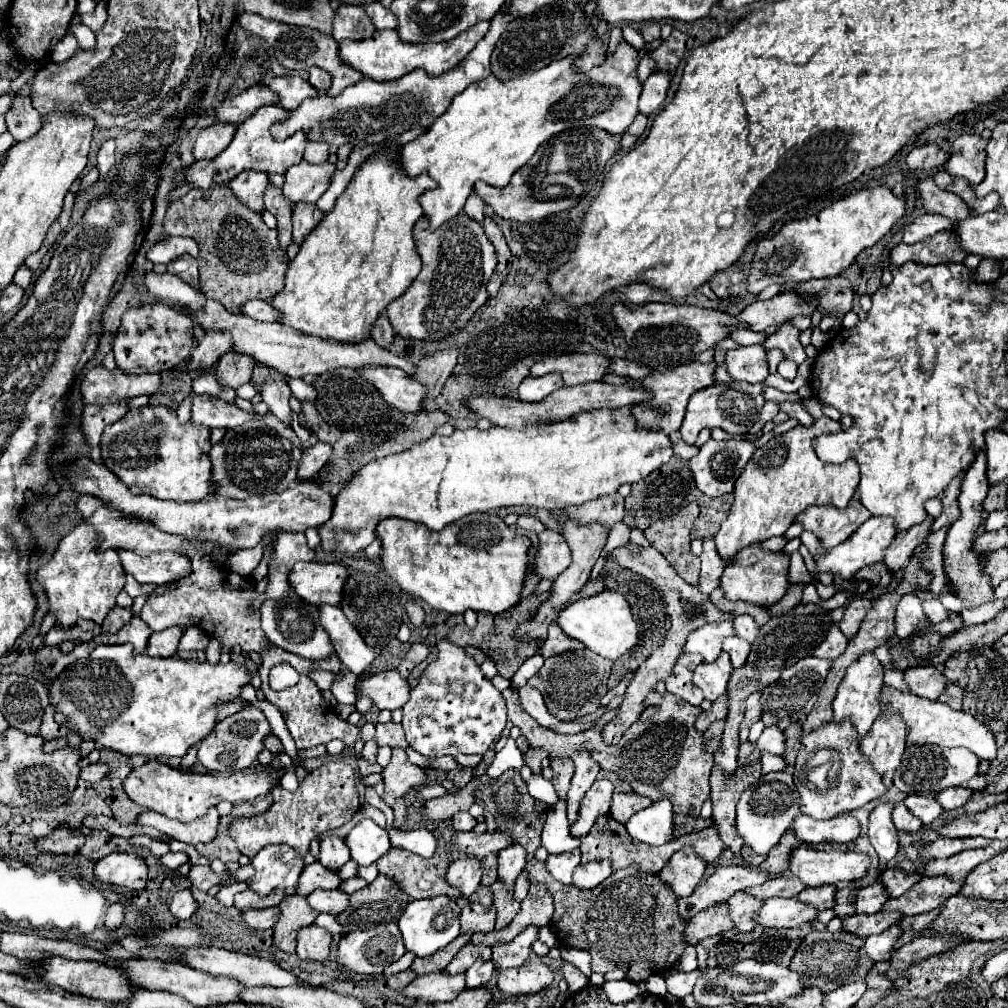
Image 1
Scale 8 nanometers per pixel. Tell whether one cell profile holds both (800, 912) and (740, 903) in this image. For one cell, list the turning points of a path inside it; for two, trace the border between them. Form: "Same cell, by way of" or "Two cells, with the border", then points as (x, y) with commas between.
Two cells, with the border (758, 925), (757, 921), (755, 920), (755, 914), (758, 914), (758, 911), (762, 909), (765, 900)

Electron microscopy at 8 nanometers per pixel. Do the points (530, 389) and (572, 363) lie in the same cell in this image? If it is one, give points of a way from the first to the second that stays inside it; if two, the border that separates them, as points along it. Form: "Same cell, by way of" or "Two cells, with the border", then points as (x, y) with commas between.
Two cells, with the border (531, 376), (541, 377), (542, 375), (561, 373), (565, 386)

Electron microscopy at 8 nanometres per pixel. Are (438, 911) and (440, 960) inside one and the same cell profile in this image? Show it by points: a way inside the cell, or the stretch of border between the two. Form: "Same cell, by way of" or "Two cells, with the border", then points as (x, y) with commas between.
Two cells, with the border (415, 958), (433, 956), (440, 949), (445, 949), (446, 945), (449, 945), (461, 934)

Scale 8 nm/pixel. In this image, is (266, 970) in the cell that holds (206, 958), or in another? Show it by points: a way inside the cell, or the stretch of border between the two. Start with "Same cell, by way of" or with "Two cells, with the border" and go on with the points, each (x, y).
Same cell, by way of (236, 965)

